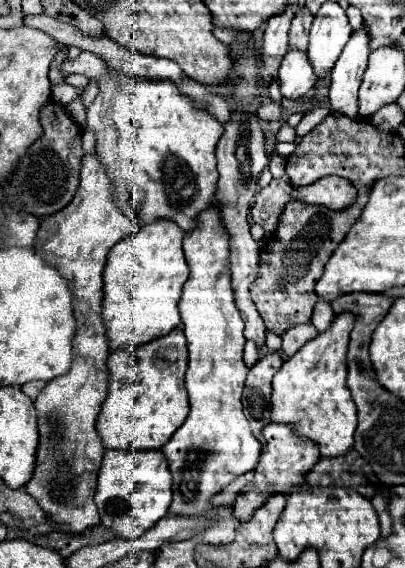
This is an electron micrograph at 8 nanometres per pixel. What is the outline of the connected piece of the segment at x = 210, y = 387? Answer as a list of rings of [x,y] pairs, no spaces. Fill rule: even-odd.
[[[212,201],[212,205],[196,215],[196,223],[190,231],[184,233],[184,253],[190,267],[190,277],[184,285],[182,299],[178,303],[184,335],[188,339],[188,371],[186,371],[186,389],[190,399],[190,413],[184,421],[184,425],[170,437],[170,441],[162,447],[162,453],[166,455],[170,463],[170,471],[174,475],[172,483],[172,515],[196,515],[210,509],[208,499],[226,487],[232,479],[238,475],[252,471],[260,457],[260,441],[252,435],[248,419],[242,411],[242,393],[244,393],[244,381],[248,367],[242,359],[244,353],[244,321],[240,317],[240,311],[234,303],[234,291],[232,291],[232,279],[230,279],[230,233],[222,221],[222,205],[220,201]]]

